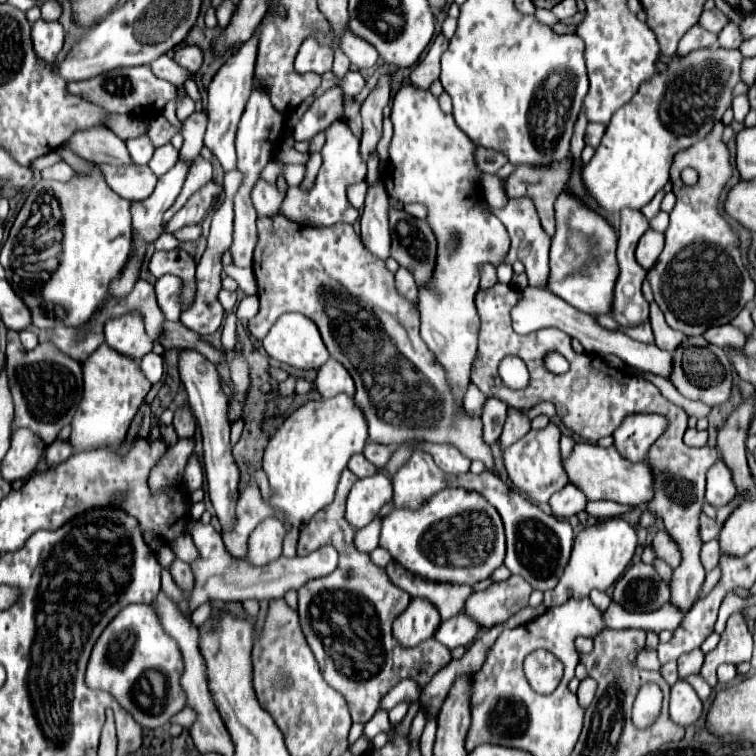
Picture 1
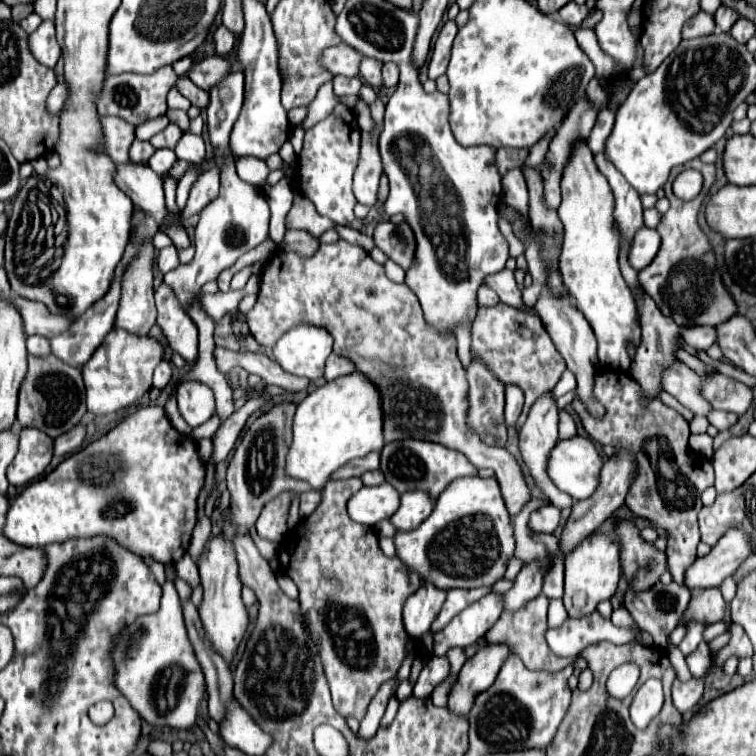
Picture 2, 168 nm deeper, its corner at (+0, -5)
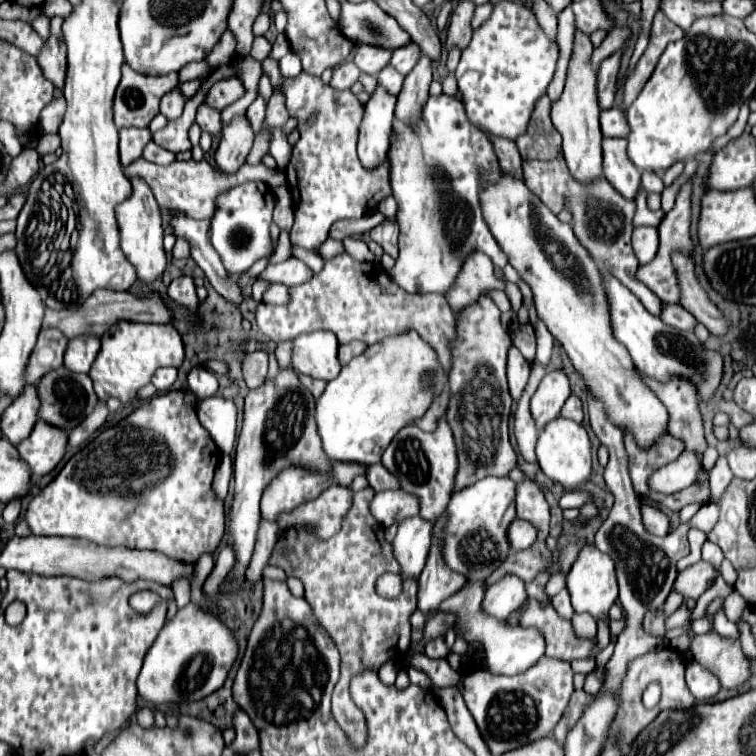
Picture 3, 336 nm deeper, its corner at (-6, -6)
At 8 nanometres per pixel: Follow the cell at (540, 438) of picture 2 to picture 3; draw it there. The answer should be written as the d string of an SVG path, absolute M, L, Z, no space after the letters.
M563 369L551 371L543 377L535 395L531 397L531 413L539 431L545 427L545 423L549 423L559 415L569 395L571 395L569 379Z

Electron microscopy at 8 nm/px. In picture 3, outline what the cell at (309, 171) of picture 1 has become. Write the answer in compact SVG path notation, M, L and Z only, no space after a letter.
M375 87L373 95L365 103L363 121L359 127L359 159L367 169L381 165L389 151L391 121L395 109L395 95L389 95L385 87Z

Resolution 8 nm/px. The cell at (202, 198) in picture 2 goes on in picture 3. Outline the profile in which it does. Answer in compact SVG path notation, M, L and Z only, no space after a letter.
M239 115L239 119L231 119L223 127L221 143L215 153L215 161L219 171L235 173L247 159L253 145L251 123L247 123L247 115Z

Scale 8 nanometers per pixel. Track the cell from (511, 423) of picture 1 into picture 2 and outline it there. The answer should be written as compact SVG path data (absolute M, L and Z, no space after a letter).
M505 386L505 424L515 428L523 410L523 392L517 386Z

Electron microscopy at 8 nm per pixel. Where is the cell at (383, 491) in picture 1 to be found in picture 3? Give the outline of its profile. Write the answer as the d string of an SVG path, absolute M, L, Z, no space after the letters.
M403 489L381 491L371 501L371 513L383 527L391 527L393 523L409 519L409 515L417 515L419 499Z

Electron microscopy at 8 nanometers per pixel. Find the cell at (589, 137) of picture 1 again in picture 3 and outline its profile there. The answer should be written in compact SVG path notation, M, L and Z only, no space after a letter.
M617 107L601 111L601 131L605 137L627 137L629 127L625 115Z

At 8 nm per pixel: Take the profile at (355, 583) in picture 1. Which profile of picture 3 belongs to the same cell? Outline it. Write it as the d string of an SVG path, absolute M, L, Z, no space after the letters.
M371 487L357 491L353 495L353 507L349 509L349 513L345 517L341 531L335 537L331 537L329 541L319 541L317 537L309 535L303 527L285 529L279 535L279 539L273 547L273 553L269 557L269 563L267 563L273 567L281 567L287 575L303 581L307 603L311 605L317 621L327 629L327 633L331 635L331 639L335 641L335 645L341 653L341 677L333 689L331 711L333 711L333 719L343 729L345 737L351 741L353 747L365 745L368 731L363 712L355 706L351 695L349 695L349 681L355 673L361 673L363 669L377 671L385 661L397 657L397 649L399 649L399 657L409 651L409 635L411 635L409 617L417 607L417 581L405 581L403 593L397 599L385 599L385 597L379 597L375 593L375 581L387 571L399 571L399 563L393 557L391 543L385 541L383 527L375 521L375 517L369 511L369 503L371 503L373 495L375 495L375 491Z

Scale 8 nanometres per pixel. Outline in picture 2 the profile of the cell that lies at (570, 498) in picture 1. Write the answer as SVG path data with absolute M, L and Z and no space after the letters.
M545 504L531 514L529 526L533 532L555 532L559 520L561 520L561 510L553 504Z

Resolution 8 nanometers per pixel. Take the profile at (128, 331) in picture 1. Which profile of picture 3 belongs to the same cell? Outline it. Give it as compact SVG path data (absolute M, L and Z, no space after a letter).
M131 177L129 179L133 185L133 193L127 197L125 203L115 207L115 217L117 225L121 229L121 249L127 255L127 259L133 263L137 269L137 277L145 283L151 283L165 271L165 251L163 251L163 227L161 227L161 213L159 205L153 197L151 187L143 183L141 177Z

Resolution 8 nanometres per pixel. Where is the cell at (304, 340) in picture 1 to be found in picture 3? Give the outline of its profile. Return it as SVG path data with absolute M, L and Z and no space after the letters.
M313 331L311 335L299 335L293 343L293 369L315 379L335 379L341 371L337 347L339 343L331 331Z

